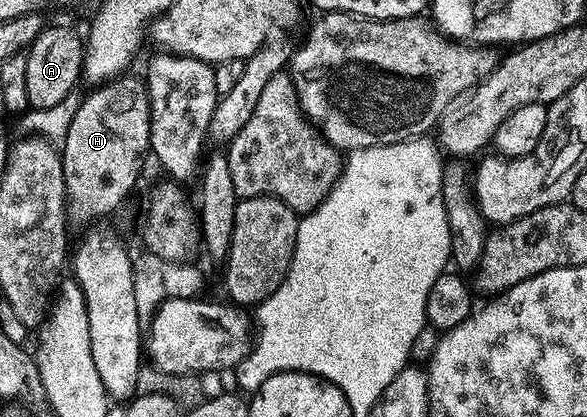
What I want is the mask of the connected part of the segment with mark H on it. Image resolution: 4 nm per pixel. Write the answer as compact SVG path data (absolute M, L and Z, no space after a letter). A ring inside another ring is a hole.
M122 75L98 84L93 94L82 100L75 111L69 130L63 137L65 149L61 153L61 162L65 172L65 196L70 210L81 217L99 217L117 209L125 201L125 196L137 185L137 176L141 173L141 160L149 148L149 90L146 82L137 77Z

